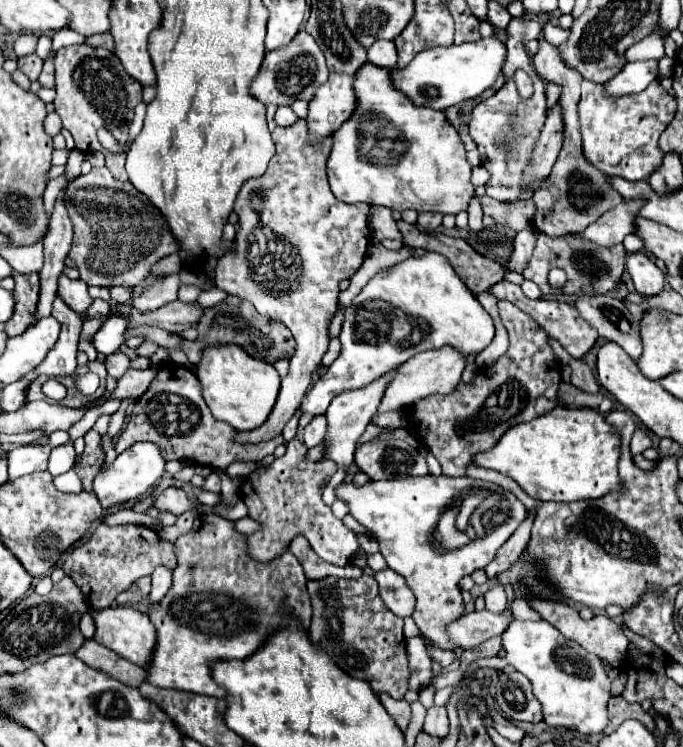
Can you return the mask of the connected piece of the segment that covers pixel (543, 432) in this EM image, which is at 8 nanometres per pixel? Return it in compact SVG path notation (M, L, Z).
M556 408L546 416L510 428L496 448L474 460L478 466L514 478L520 488L536 500L594 500L610 492L622 492L624 488L618 476L620 442L618 430L610 426L598 410Z

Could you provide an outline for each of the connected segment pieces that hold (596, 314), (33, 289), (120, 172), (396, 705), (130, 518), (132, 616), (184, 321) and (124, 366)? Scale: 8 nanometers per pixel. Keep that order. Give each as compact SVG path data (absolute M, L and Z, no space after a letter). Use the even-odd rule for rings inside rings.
M580 296L576 302L582 318L592 324L598 334L610 342L616 342L626 350L626 354L638 362L642 356L640 326L624 306L614 296Z
M16 274L12 276L16 280L16 288L14 288L14 296L16 296L16 310L12 320L6 322L4 332L8 336L18 336L22 332L26 332L28 326L34 324L34 312L38 306L38 294L40 294L40 280L38 274Z
M104 152L104 156L106 156L106 168L118 178L118 180L122 180L122 182L126 182L128 180L128 176L126 176L126 170L124 170L124 154L110 154L110 152Z
M380 694L378 698L380 698L382 706L386 708L386 712L398 722L398 726L402 730L406 730L410 724L410 704L406 700L394 700L388 694Z
M121 508L118 512L106 516L103 523L109 526L118 526L124 524L138 524L141 526L146 526L151 530L157 531L157 527L153 522L153 519L143 513L137 513L132 509L123 509Z
M116 606L116 608L106 608L104 612L94 612L92 608L88 610L94 620L96 620L96 634L94 640L110 650L114 650L118 656L134 662L140 668L148 668L150 666L150 658L154 654L156 648L156 628L150 622L150 618L138 610L134 610L132 606Z
M180 300L150 312L138 312L136 308L132 308L126 318L126 330L138 328L138 326L158 326L172 334L180 334L188 330L192 324L196 324L200 316L202 316L202 310L198 304L184 304Z
M118 351L106 358L105 366L107 372L118 380L130 367L130 360L124 353Z

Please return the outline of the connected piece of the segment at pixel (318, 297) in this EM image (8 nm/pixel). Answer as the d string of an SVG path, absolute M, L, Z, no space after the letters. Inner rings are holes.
M296 120L292 126L286 128L278 126L272 132L272 140L276 144L276 156L270 162L266 176L246 182L236 198L234 212L238 214L238 224L240 224L234 240L236 252L226 254L218 260L218 266L214 270L214 282L216 288L252 302L260 314L286 324L296 340L296 350L290 358L288 374L282 378L282 388L270 418L256 430L236 432L234 440L240 444L260 444L276 438L278 434L282 434L282 428L290 420L290 416L294 416L294 412L298 410L304 394L308 392L308 386L312 384L312 374L316 372L316 368L322 362L322 356L328 350L330 342L328 326L338 304L338 294L340 294L338 284L340 280L350 278L350 272L354 272L354 268L362 266L370 242L370 228L368 228L370 206L344 204L330 190L326 178L326 156L330 154L332 140L324 140L322 144L310 148L306 144L306 120ZM260 236L266 238L264 252L262 252L262 242L258 242Z

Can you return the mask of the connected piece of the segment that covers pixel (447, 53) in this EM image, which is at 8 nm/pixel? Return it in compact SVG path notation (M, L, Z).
M482 38L478 42L450 46L450 48L430 48L420 52L408 66L390 72L392 86L406 94L414 106L428 106L434 110L444 110L462 100L480 96L486 88L494 84L498 72L502 72L506 56L506 46L498 38Z

